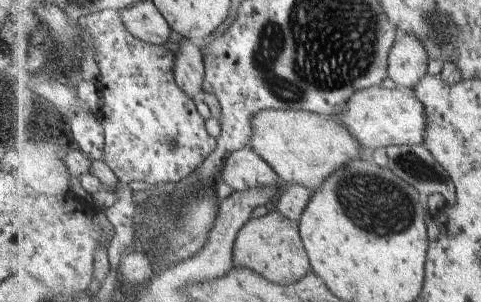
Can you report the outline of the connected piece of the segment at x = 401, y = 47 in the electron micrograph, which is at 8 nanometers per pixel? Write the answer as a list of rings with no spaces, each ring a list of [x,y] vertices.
[[[401,32],[390,51],[389,77],[399,88],[413,90],[426,78],[430,58],[417,37]]]

